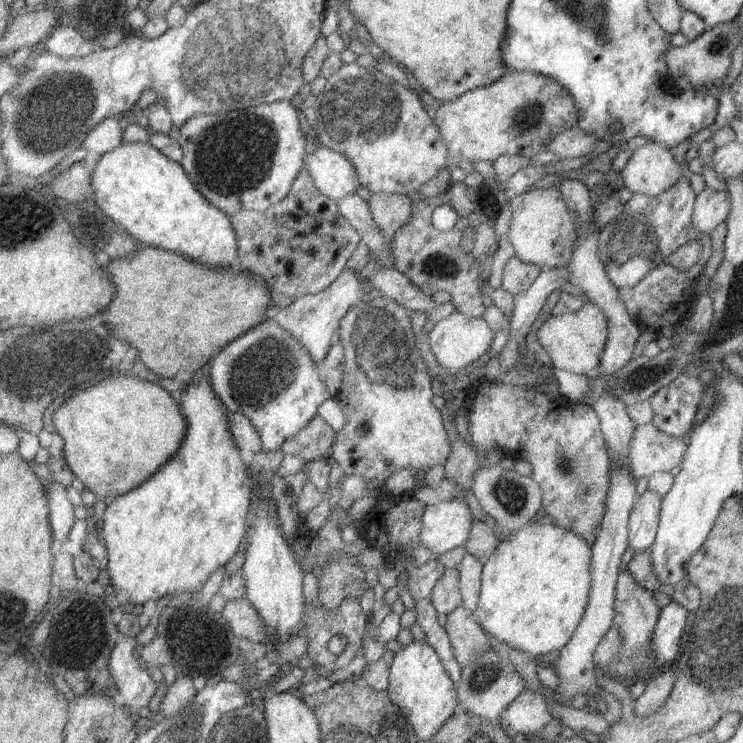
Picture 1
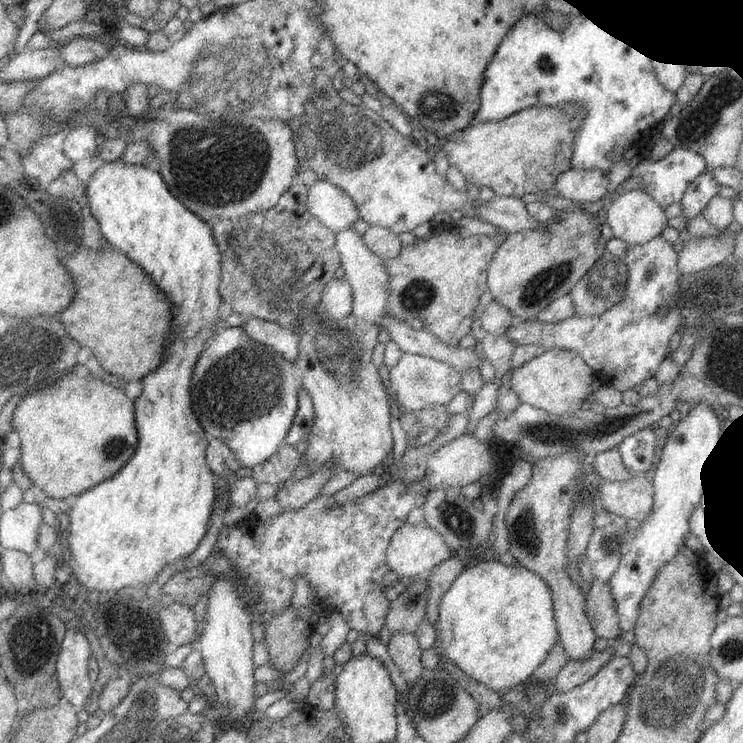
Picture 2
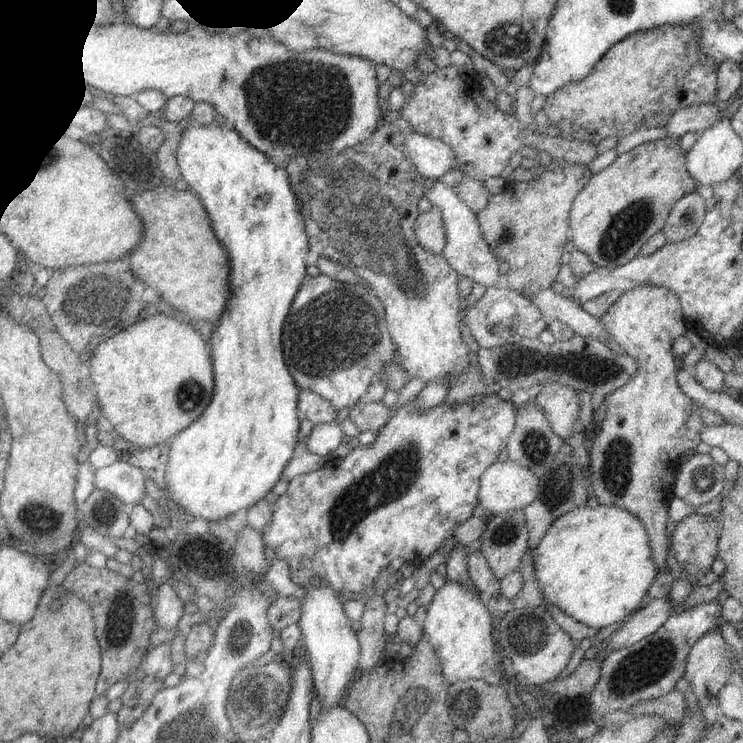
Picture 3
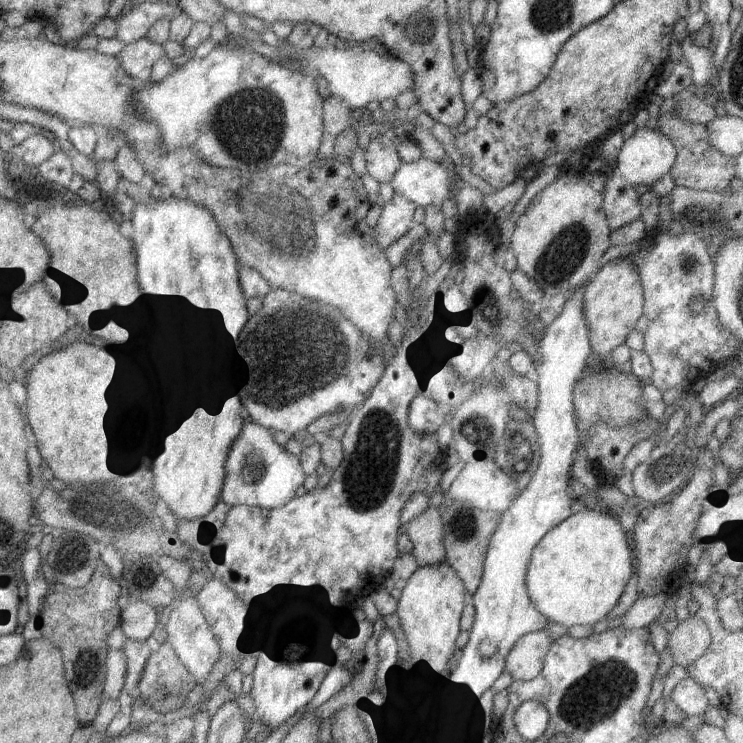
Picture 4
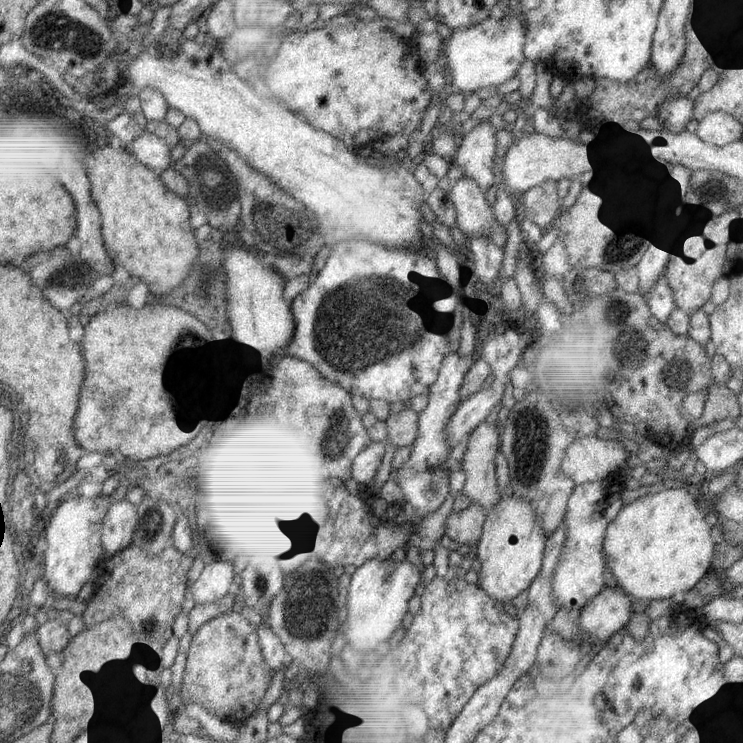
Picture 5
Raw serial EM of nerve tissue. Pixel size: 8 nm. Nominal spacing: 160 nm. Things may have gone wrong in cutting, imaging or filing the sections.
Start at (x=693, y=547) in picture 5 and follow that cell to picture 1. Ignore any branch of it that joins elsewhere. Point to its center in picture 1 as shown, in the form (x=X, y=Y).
(x=535, y=587)

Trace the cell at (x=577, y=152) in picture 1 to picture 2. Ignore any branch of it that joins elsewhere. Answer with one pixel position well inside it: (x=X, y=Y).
(x=577, y=185)

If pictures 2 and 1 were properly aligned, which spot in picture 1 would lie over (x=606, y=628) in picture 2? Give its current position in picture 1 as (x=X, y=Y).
(x=656, y=578)

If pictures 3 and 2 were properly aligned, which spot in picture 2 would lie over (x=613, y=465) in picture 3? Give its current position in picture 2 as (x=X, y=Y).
(x=527, y=523)

